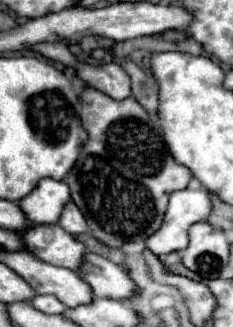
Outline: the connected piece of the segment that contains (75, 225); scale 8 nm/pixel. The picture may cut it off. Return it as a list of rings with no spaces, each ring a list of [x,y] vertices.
[[[69,201],[67,207],[63,209],[63,213],[59,217],[59,225],[71,235],[81,235],[87,231],[87,223],[85,223],[81,211],[73,205],[73,201]]]

